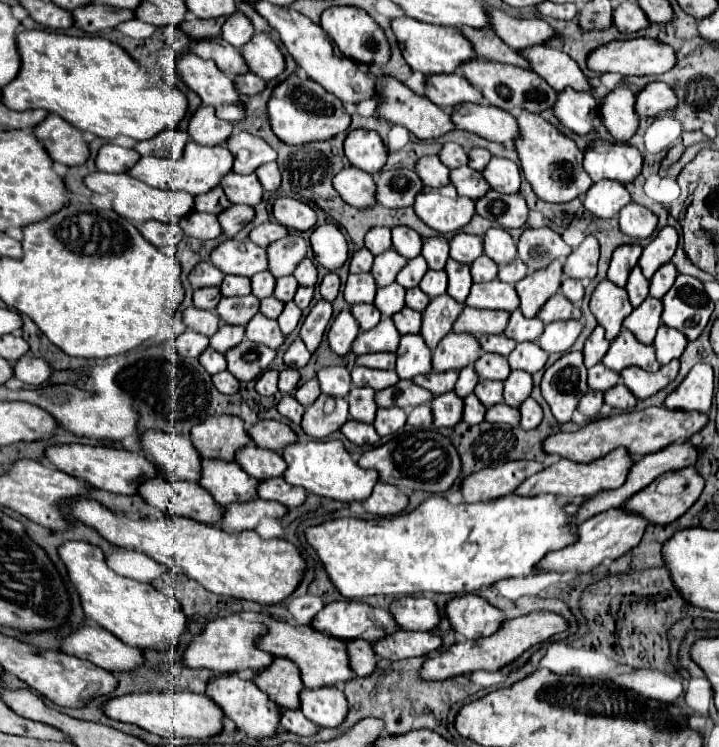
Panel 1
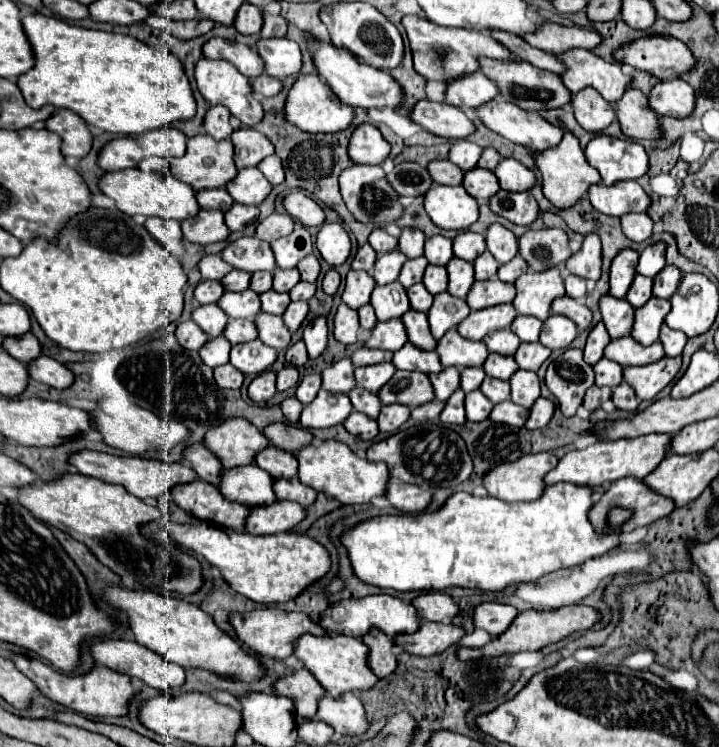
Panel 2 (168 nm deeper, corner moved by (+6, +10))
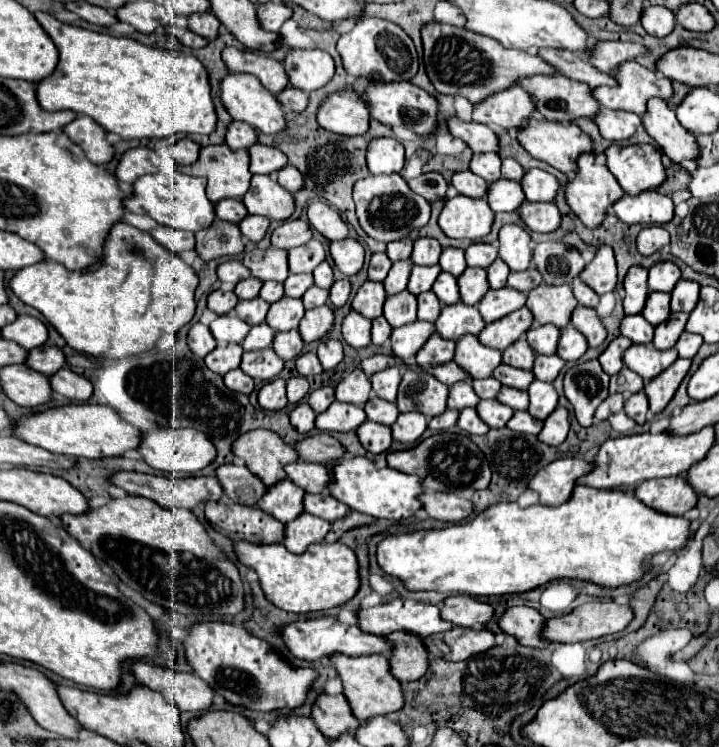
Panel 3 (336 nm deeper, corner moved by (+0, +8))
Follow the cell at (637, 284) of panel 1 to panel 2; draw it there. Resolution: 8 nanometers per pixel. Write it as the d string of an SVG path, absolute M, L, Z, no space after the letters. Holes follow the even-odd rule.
M637 275L635 281L633 281L633 285L631 285L631 289L629 289L629 293L627 293L627 301L629 301L635 309L643 307L643 305L649 301L649 297L653 297L651 285L653 285L653 279L651 279L651 277Z

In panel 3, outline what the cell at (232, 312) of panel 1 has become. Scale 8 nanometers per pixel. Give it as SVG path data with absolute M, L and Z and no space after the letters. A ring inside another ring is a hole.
M255 297L255 299L239 301L233 311L235 311L237 317L243 319L247 325L259 325L259 323L265 321L267 309L269 309L269 303L265 303L261 297Z

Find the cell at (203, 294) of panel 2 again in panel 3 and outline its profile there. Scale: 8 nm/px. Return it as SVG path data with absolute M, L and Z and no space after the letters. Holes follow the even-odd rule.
M215 289L209 293L207 297L207 307L211 311L215 311L217 315L225 315L229 313L235 305L237 305L237 295L233 291L221 291L221 289Z

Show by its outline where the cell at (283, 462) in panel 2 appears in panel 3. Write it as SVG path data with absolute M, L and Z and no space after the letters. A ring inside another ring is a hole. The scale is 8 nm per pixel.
M299 459L283 469L287 473L287 479L291 479L297 487L301 487L307 493L323 493L325 483L329 483L329 473L325 465L319 463L305 463Z

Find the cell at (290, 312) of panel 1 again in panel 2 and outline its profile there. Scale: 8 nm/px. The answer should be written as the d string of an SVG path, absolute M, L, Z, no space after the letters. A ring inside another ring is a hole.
M295 301L295 303L291 303L287 307L287 311L283 315L283 321L285 321L287 329L291 333L295 333L303 325L303 321L305 321L307 315L309 315L309 303L307 301Z

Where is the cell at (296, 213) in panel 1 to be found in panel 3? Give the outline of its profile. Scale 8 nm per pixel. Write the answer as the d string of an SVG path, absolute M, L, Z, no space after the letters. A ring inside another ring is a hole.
M309 201L307 203L307 219L311 223L313 229L317 229L323 237L327 237L329 241L337 241L337 239L345 239L347 237L347 225L345 221L339 217L339 213L335 209L331 209L327 203L321 201Z

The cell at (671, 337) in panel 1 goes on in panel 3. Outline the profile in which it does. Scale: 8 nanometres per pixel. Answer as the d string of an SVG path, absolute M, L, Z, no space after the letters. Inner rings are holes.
M683 331L683 333L681 333L681 337L677 339L675 349L679 351L679 357L693 359L693 357L695 357L695 353L697 353L697 349L701 347L701 343L703 343L701 335L695 335L695 333L687 333L687 331Z

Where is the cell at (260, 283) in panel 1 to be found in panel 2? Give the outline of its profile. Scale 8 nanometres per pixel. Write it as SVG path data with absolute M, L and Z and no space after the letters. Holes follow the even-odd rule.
M257 271L257 273L253 273L251 275L251 289L255 291L255 293L265 293L265 291L269 291L271 289L271 285L273 285L273 273L267 273L267 271Z

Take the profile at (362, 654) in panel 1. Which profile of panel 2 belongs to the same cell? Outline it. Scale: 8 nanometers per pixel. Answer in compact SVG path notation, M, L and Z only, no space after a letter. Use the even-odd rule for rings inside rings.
M371 629L367 637L363 637L363 643L371 649L369 663L377 677L387 677L397 669L397 647L393 637L379 633L379 629Z

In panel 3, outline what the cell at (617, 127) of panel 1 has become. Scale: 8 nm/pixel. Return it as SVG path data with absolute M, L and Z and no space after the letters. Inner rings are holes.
M649 99L647 111L641 115L641 121L649 137L655 139L655 143L673 163L695 159L697 143L693 133L681 127L681 123L677 123L675 113L667 107L663 99Z

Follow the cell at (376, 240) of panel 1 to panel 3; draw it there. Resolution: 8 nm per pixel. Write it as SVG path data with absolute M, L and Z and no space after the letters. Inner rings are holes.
M391 241L387 243L387 255L391 261L401 261L411 257L411 245L405 241Z

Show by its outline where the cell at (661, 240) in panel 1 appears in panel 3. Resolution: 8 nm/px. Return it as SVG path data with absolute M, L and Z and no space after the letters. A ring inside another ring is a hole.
M659 261L649 269L649 291L671 291L681 279L681 271L673 261Z

